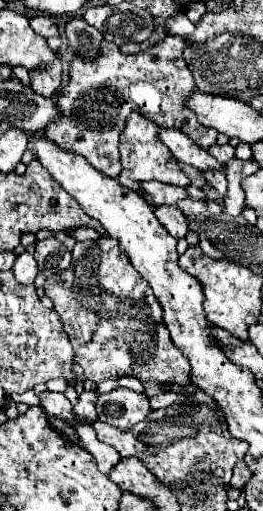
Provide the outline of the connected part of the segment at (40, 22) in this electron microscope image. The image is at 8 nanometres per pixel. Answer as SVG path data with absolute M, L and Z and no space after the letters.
M36 16L30 20L30 26L36 34L44 36L44 38L52 38L58 36L58 24L52 16Z

